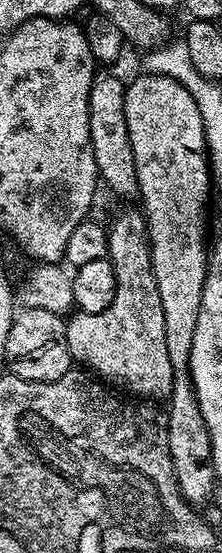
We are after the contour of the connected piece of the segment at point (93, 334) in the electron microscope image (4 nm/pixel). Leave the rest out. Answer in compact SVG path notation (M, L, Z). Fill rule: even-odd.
M138 209L125 211L116 216L115 223L110 223L107 252L117 280L113 304L105 312L75 312L72 318L68 317L67 343L72 359L104 383L140 394L143 400L167 400L173 388L173 364L169 364L169 351L165 348L165 312L161 312L161 292L157 292L146 232L147 223Z

